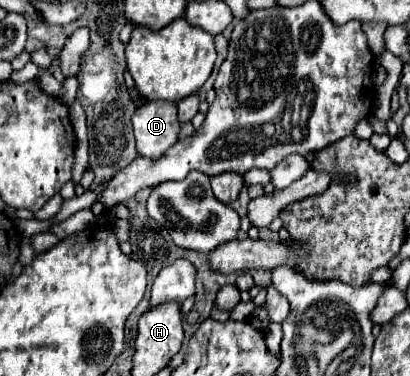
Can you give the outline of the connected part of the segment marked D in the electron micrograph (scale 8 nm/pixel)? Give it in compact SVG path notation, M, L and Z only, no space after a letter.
M149 101L137 109L131 121L141 157L161 159L179 139L177 105L171 101Z

